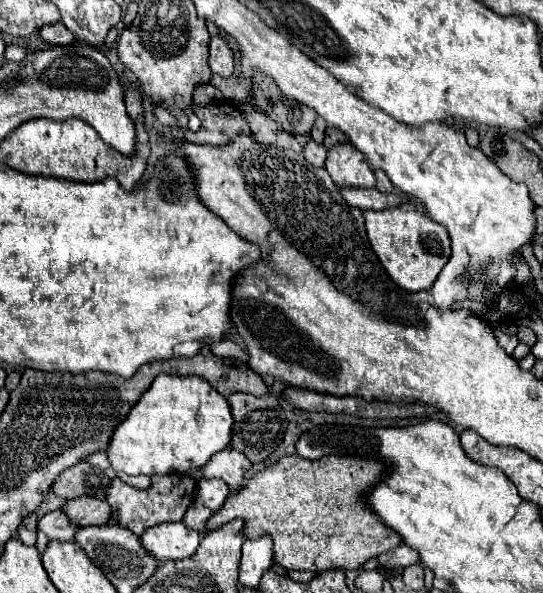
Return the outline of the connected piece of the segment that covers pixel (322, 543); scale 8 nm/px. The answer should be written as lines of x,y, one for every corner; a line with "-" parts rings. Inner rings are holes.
328,455
318,461
306,461
302,457
282,457
274,465
256,473
244,489
228,497
224,507
214,513
208,521
208,529
216,529
234,517
244,519
246,537
256,539
260,535
270,535
274,541
274,563
282,569
298,569
320,573
326,569
360,569
362,563
370,557
386,553
398,547
400,537
394,529
386,527
366,503
370,487
382,481
382,475
388,471
386,463
380,459
366,459
356,455

